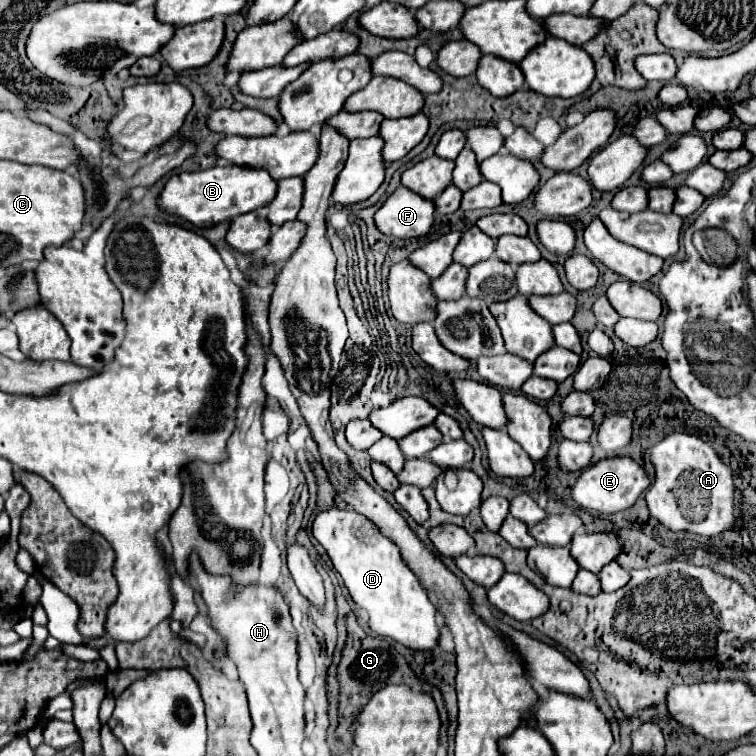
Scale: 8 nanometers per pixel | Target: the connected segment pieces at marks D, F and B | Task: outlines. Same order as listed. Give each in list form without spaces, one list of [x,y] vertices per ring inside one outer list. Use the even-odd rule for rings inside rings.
[[[325,509],[315,515],[313,537],[327,551],[333,567],[341,575],[351,599],[357,607],[369,611],[369,627],[381,637],[389,637],[409,649],[435,649],[439,627],[435,623],[435,607],[425,589],[417,583],[413,571],[403,563],[399,547],[381,535],[379,527],[365,515],[347,509]]]
[[[399,187],[391,197],[387,197],[373,219],[383,235],[411,239],[429,233],[433,225],[433,213],[433,201],[423,199],[405,187]]]
[[[211,167],[193,173],[173,175],[157,197],[157,207],[169,215],[181,217],[183,221],[193,223],[195,227],[211,227],[219,223],[229,223],[231,219],[265,207],[275,195],[277,183],[263,169],[251,167]]]

